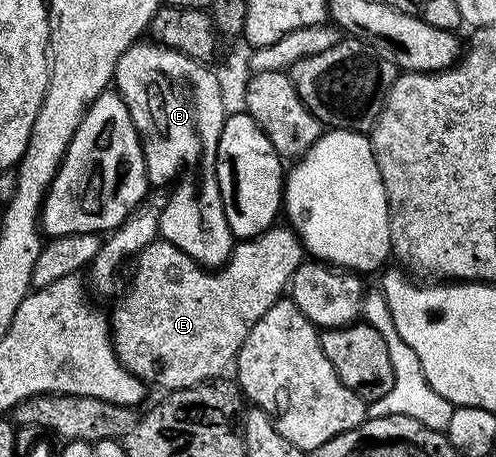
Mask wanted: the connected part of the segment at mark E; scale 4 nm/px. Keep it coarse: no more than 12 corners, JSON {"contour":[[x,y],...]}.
{"contour":[[291,226],[202,267],[157,237],[110,315],[164,389],[233,366],[305,262]]}

